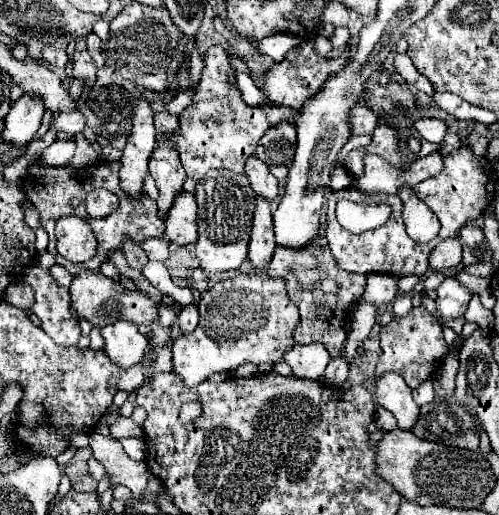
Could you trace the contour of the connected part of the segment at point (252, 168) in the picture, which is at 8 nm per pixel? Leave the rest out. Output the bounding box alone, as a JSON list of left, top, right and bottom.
[246,154,278,200]

